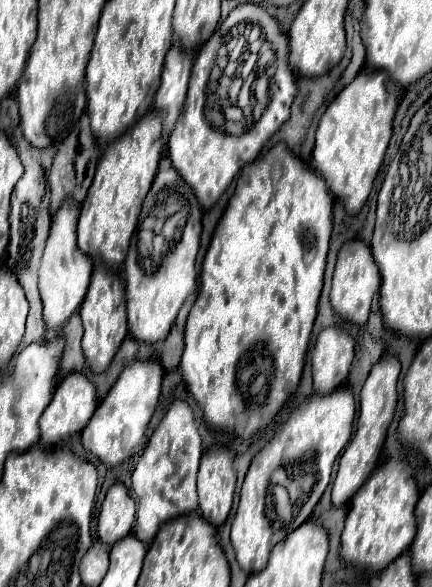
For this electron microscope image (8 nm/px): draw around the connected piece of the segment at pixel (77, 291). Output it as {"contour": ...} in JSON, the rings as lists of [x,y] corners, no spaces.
{"contour":[[[63,202],[63,206],[59,208],[59,214],[53,216],[51,234],[47,238],[43,262],[39,268],[39,292],[43,300],[43,318],[47,322],[47,328],[51,330],[65,326],[71,314],[81,306],[93,272],[91,258],[87,258],[81,250],[77,250],[77,240],[75,240],[77,218],[79,218],[79,210],[75,210],[71,202]]]}

